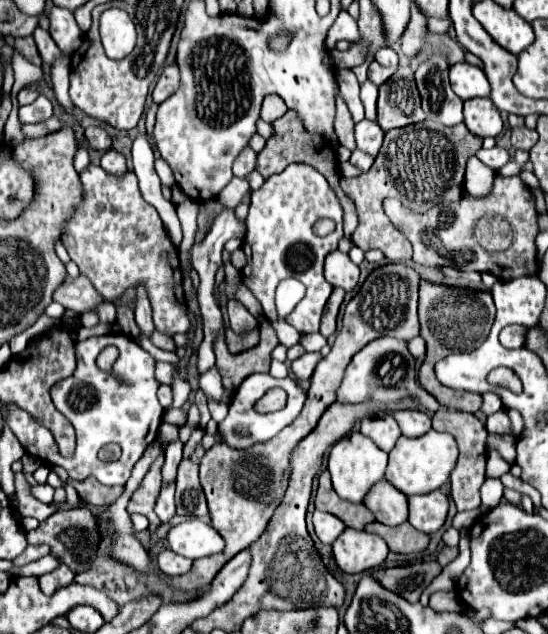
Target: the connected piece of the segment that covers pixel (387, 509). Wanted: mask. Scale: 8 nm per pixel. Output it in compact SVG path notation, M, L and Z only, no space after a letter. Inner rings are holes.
M386 479L378 481L368 495L364 497L364 505L374 513L376 521L384 525L400 525L408 519L408 497L392 487Z

